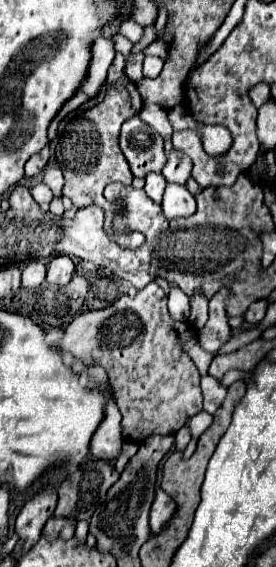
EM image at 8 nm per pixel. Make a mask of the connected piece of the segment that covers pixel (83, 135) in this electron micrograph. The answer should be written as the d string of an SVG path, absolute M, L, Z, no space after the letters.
M117 54L111 68L109 68L109 84L105 88L105 98L99 104L95 104L93 108L89 108L89 112L79 114L73 120L69 120L69 124L65 126L65 130L57 138L55 154L57 154L59 168L65 176L63 196L71 198L71 202L77 208L85 208L85 206L91 205L100 206L105 213L104 230L107 236L113 242L115 242L115 238L125 238L125 248L136 249L145 243L145 236L138 232L125 236L113 234L109 226L112 226L115 212L121 212L123 206L111 204L103 196L103 190L105 190L107 184L111 184L111 182L131 184L131 180L133 180L131 168L127 166L127 160L125 160L123 152L119 150L119 130L121 130L125 120L139 114L139 110L143 106L143 100L139 96L139 90L137 90L135 82L129 80L129 76L125 74L125 64L127 64L125 56Z

